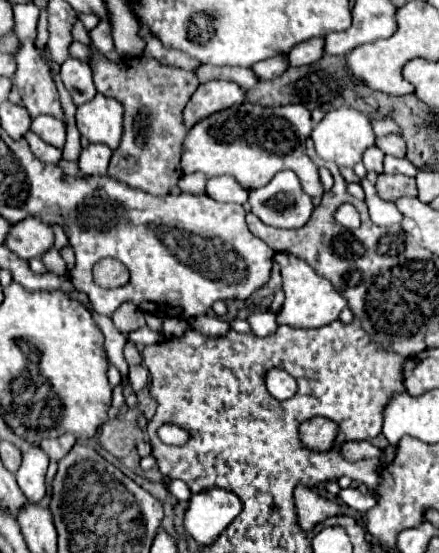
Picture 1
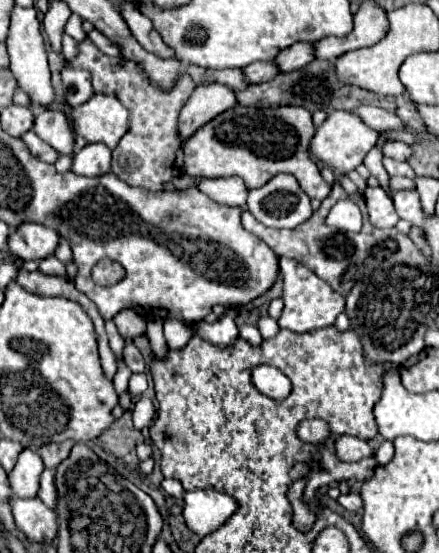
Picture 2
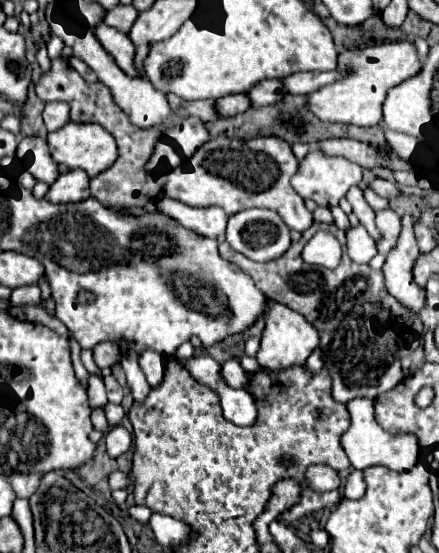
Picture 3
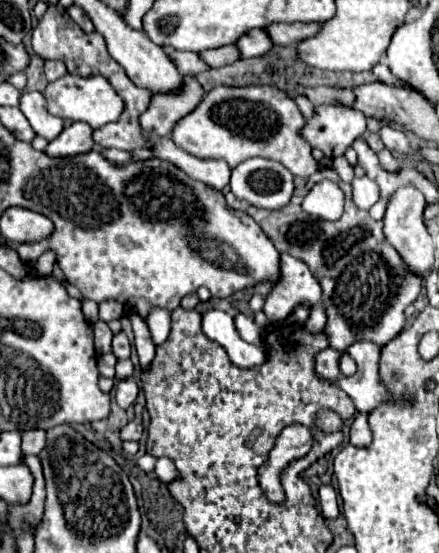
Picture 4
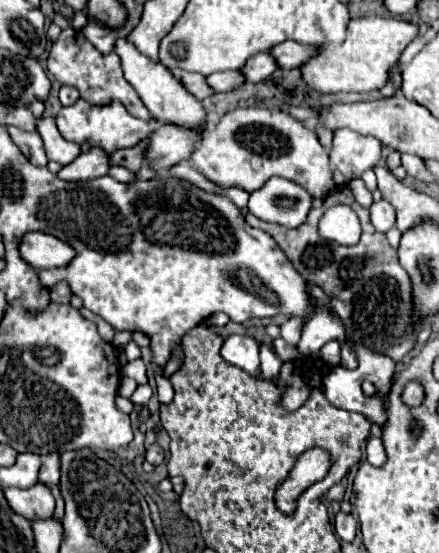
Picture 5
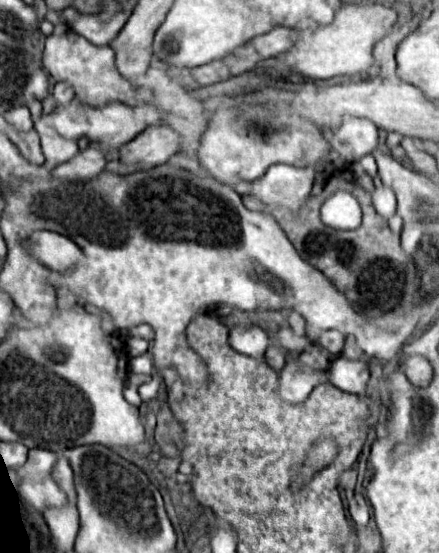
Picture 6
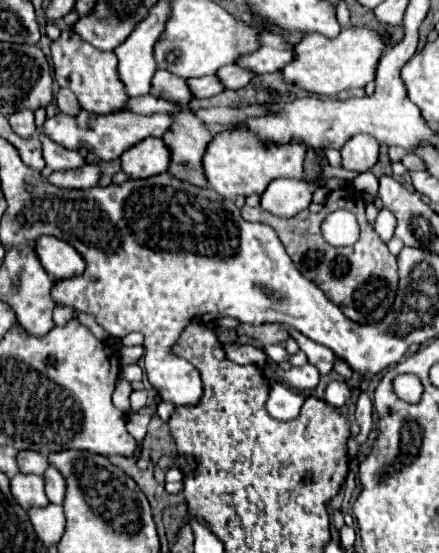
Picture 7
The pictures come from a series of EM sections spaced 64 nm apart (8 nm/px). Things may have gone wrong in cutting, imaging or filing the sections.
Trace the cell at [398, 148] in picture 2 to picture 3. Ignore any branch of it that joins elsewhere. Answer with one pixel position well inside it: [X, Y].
[388, 190]

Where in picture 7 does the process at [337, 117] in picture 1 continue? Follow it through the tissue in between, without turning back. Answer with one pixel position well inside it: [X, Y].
[361, 154]

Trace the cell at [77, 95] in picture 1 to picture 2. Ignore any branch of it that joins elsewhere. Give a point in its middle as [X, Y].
[77, 83]

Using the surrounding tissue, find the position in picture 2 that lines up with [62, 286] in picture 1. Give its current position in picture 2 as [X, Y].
[62, 286]

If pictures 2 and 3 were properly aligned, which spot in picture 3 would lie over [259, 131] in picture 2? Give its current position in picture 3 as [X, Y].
[240, 161]

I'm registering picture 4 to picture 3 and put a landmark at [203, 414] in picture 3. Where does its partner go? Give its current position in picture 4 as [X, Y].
[210, 363]

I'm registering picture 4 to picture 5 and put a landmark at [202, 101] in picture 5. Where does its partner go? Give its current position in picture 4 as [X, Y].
[186, 79]

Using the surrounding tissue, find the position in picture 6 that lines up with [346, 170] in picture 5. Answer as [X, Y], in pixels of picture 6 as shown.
[345, 154]

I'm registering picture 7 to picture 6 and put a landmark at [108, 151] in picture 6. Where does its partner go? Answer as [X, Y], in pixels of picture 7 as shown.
[110, 157]

